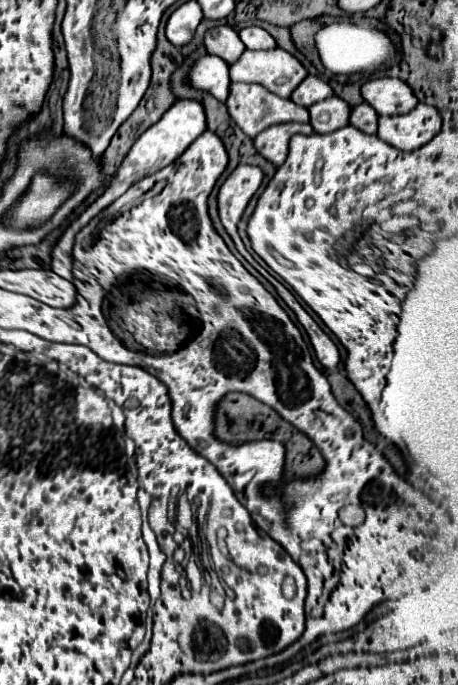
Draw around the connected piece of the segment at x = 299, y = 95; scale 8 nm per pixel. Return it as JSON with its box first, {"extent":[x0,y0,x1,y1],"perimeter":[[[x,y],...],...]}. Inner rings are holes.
{"extent":[290,75,334,107],"perimeter":[[[308,75],[308,77],[296,87],[296,91],[292,93],[290,99],[292,99],[294,103],[302,105],[302,107],[310,107],[310,105],[314,105],[314,103],[318,103],[318,101],[322,101],[322,99],[332,97],[332,95],[334,95],[334,91],[332,91],[332,87],[330,87],[326,81],[322,81],[320,77]]]}

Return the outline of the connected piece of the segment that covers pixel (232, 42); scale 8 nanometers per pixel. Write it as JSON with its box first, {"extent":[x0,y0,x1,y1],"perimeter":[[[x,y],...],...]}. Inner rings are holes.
{"extent":[204,25,246,65],"perimeter":[[[228,25],[208,29],[206,37],[204,37],[204,45],[210,55],[218,55],[230,65],[236,63],[240,59],[240,55],[246,51],[238,33]]]}

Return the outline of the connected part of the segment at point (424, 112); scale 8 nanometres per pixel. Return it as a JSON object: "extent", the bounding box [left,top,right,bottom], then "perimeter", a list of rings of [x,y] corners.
{"extent":[378,103,442,151],"perimeter":[[[418,103],[406,115],[380,117],[378,137],[400,151],[414,151],[428,143],[442,129],[442,117],[436,107]]]}

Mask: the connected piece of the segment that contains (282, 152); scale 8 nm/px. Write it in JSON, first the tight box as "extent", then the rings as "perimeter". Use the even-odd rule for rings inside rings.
{"extent":[254,123,314,167],"perimeter":[[[282,123],[282,125],[272,125],[270,129],[264,129],[256,139],[254,145],[256,149],[272,161],[276,167],[280,167],[286,157],[288,157],[288,143],[290,137],[302,133],[302,135],[312,135],[314,129],[312,125],[300,125],[300,123]]]}

